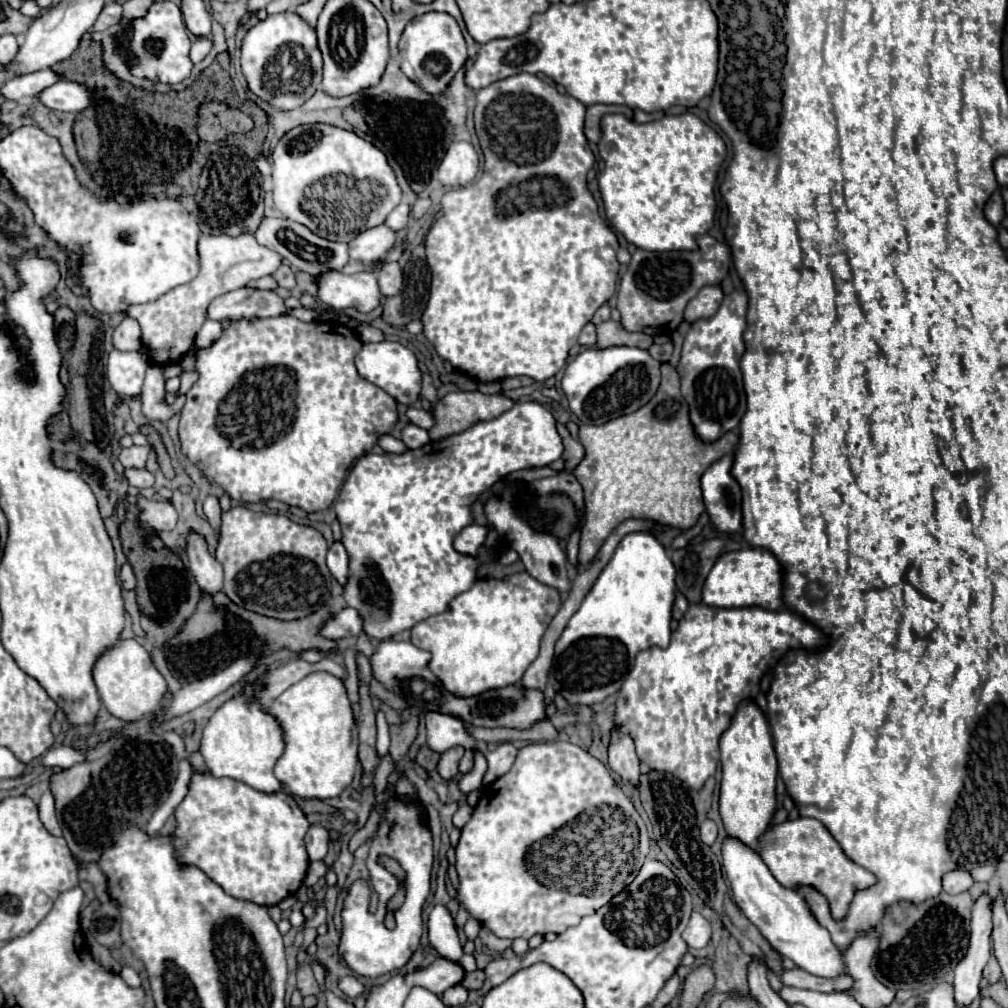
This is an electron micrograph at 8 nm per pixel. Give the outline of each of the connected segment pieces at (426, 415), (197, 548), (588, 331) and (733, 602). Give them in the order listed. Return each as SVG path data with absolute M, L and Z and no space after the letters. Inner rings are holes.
M408 408L406 416L410 418L412 424L416 424L416 426L420 426L420 428L424 428L424 430L430 430L430 428L436 424L436 418L434 418L430 412L426 412L426 410Z
M198 534L188 536L186 554L188 554L188 566L190 566L198 586L202 588L202 592L208 592L210 596L214 596L216 592L222 592L224 570L220 568L220 562L214 556L210 556L202 536L198 536Z
M592 322L582 328L578 344L582 344L582 346L594 346L596 344L596 326Z
M742 548L738 552L728 552L710 570L704 588L702 602L716 608L740 608L740 606L760 606L766 610L780 610L784 600L780 600L784 584L780 584L780 562L772 552L764 548Z

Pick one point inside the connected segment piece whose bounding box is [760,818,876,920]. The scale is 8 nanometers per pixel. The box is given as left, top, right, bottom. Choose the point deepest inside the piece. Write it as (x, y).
(802, 852)

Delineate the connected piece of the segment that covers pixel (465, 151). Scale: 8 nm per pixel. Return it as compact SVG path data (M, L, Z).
M454 142L440 168L438 168L438 178L444 186L466 186L470 184L478 174L478 152L470 142Z

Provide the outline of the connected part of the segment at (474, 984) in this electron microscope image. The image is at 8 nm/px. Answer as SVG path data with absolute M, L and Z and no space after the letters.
M482 970L468 972L460 984L462 984L464 988L468 988L468 990L478 990L478 988L484 984L484 972L482 972Z

